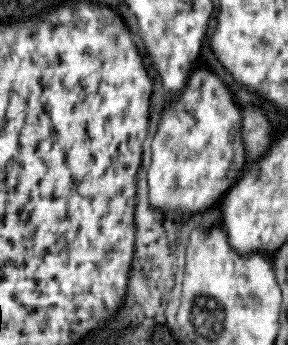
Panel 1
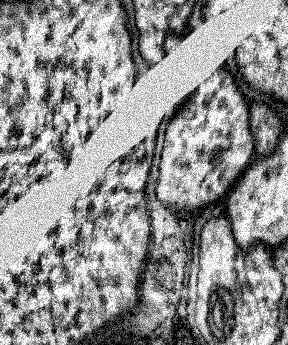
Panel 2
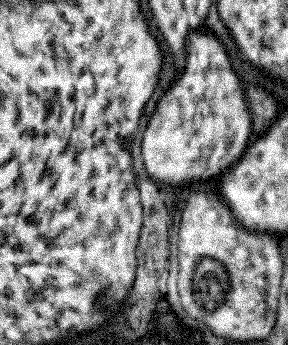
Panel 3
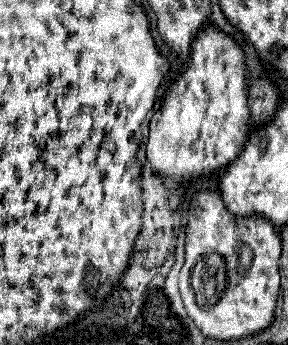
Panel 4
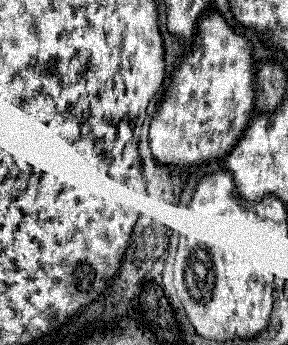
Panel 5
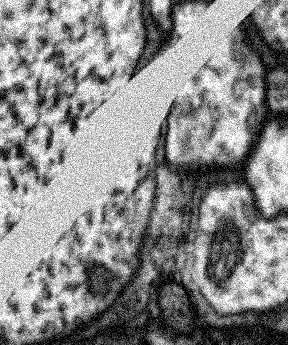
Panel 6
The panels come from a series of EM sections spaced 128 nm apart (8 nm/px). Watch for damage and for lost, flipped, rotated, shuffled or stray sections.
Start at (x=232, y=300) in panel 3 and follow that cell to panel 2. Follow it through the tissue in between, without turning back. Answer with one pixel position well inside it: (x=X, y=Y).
(x=254, y=286)

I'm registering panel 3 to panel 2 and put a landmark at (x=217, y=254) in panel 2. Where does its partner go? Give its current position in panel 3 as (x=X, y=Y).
(x=201, y=241)

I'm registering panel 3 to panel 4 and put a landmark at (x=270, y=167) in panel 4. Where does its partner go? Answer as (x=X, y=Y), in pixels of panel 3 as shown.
(x=274, y=164)

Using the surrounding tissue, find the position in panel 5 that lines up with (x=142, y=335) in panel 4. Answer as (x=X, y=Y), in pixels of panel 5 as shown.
(x=141, y=338)

